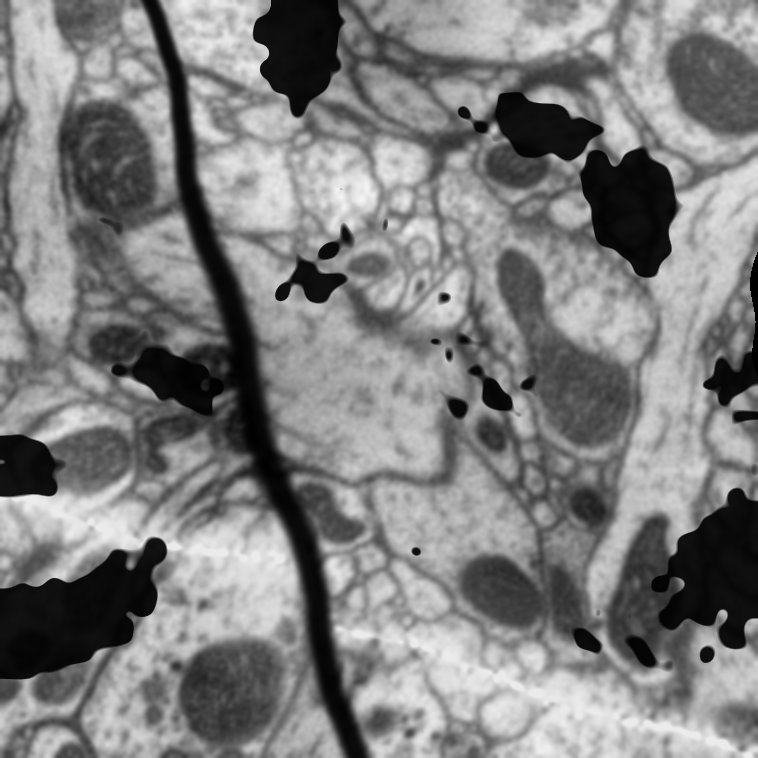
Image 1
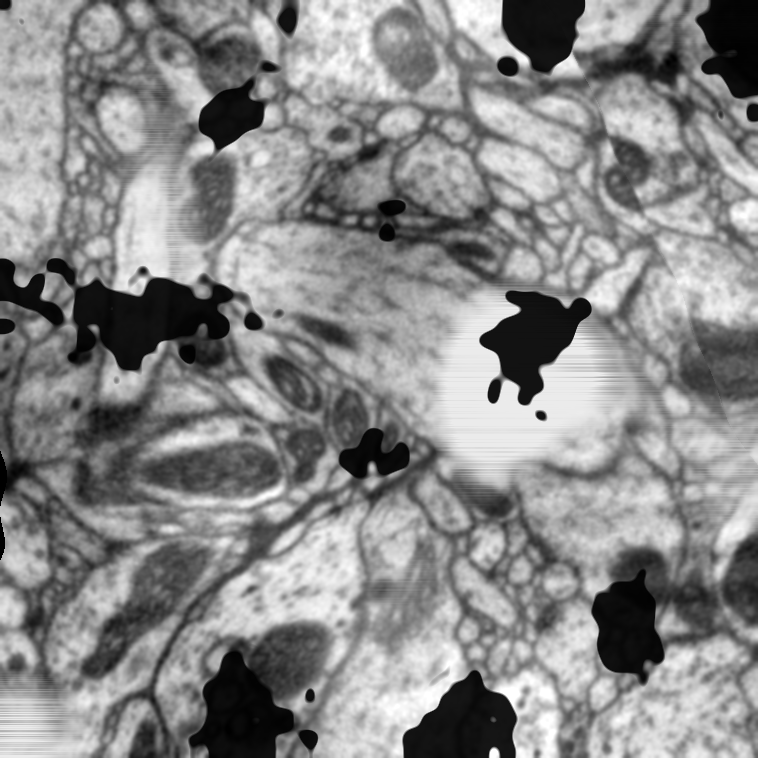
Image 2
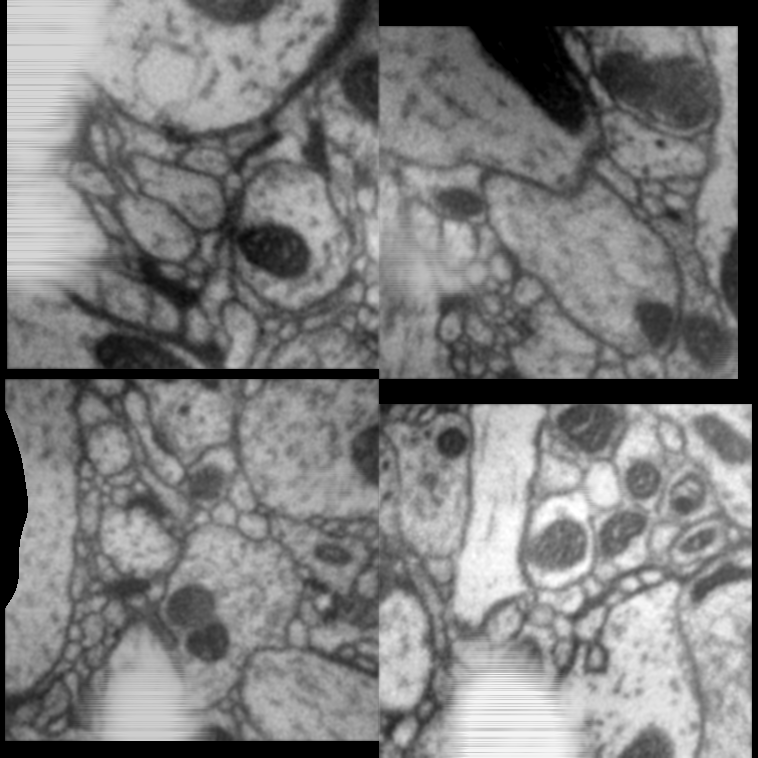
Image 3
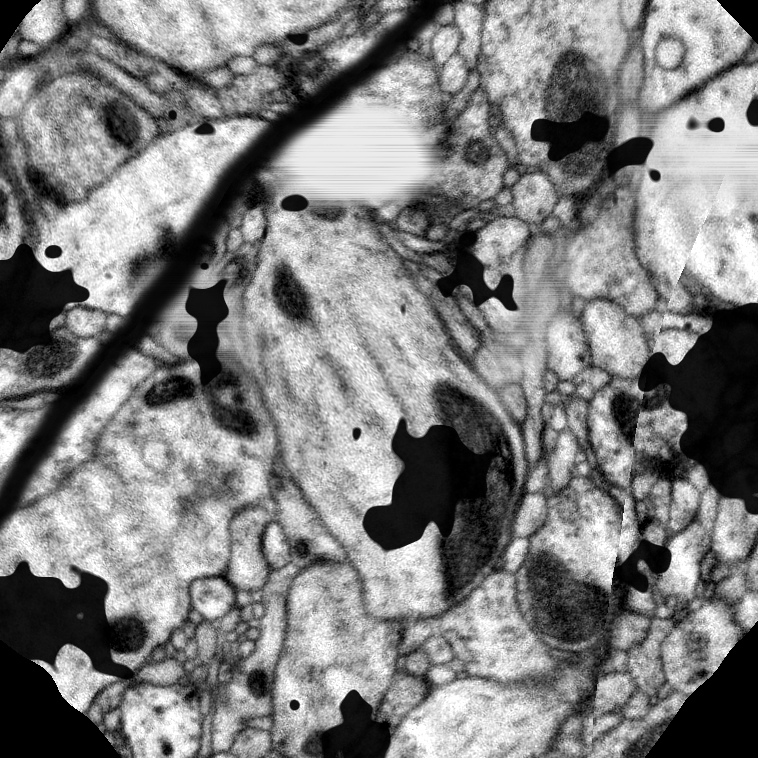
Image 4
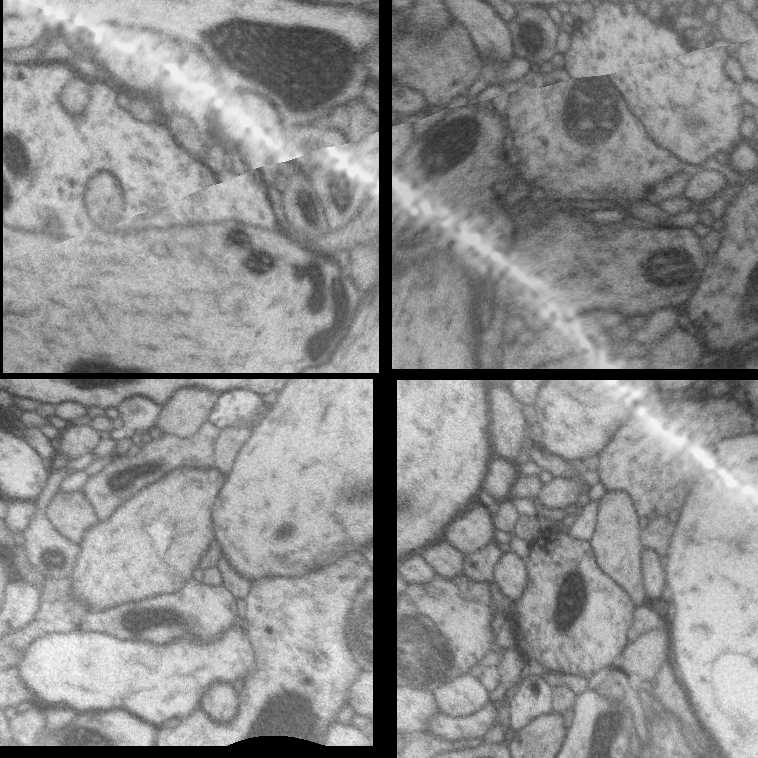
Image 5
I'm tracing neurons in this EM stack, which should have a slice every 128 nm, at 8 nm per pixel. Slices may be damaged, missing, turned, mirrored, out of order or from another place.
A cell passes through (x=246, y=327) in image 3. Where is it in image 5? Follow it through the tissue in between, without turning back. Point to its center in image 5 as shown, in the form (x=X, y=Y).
(x=479, y=566)

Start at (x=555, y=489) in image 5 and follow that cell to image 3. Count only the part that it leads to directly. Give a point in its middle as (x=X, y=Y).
(x=159, y=232)

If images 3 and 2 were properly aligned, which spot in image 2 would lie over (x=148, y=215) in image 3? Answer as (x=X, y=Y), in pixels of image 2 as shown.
(x=521, y=166)

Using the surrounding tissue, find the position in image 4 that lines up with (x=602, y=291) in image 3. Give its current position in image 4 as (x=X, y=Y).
(x=311, y=679)

